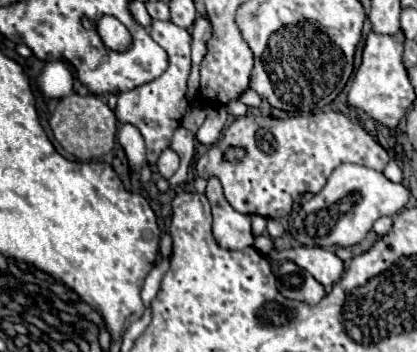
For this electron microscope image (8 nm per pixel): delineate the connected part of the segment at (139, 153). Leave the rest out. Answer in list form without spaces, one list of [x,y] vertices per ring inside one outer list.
[[[120,124],[118,128],[118,142],[122,144],[128,162],[134,170],[140,170],[146,164],[146,148],[144,148],[144,138],[138,132],[134,124]]]

